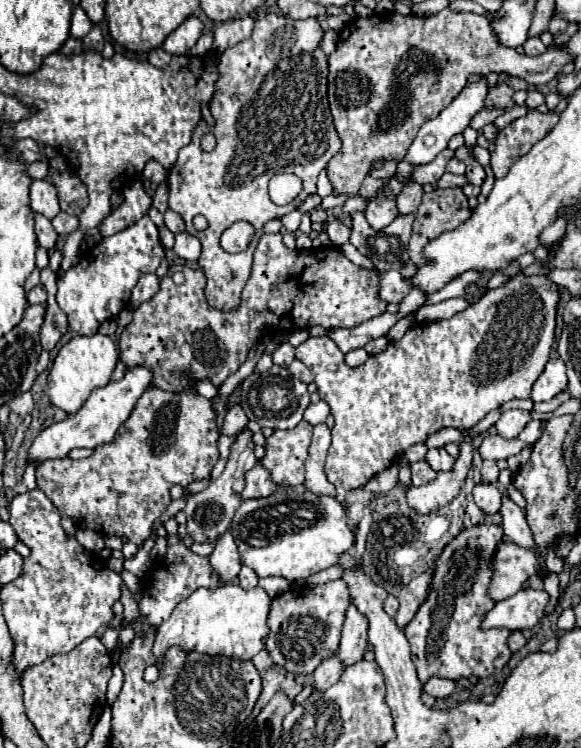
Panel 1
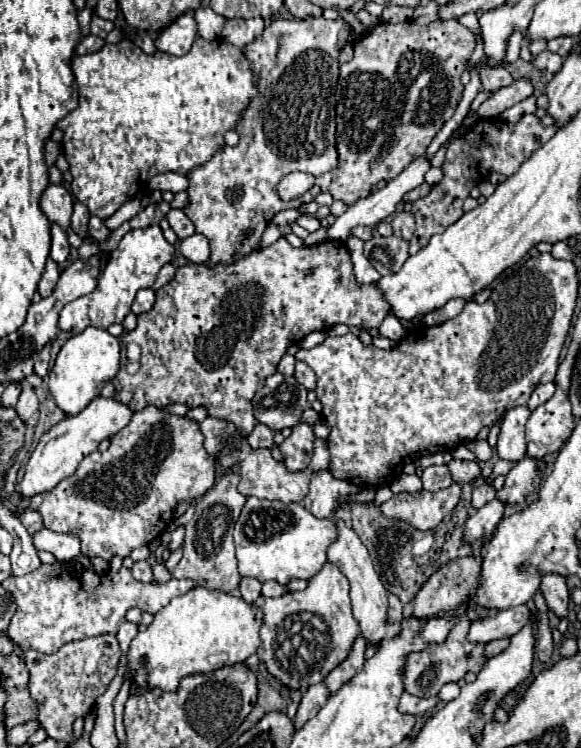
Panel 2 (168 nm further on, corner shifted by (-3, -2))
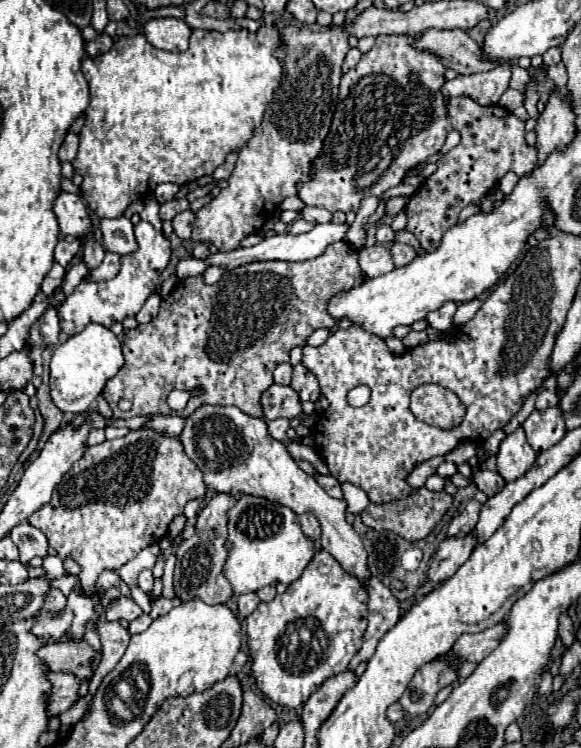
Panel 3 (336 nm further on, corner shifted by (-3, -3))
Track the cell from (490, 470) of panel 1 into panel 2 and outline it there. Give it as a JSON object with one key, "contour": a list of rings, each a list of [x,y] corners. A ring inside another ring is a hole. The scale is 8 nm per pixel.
{"contour":[[[487,482],[487,484],[483,484],[483,486],[477,486],[477,488],[473,490],[473,500],[471,500],[471,508],[473,508],[473,510],[477,510],[477,508],[485,506],[487,502],[491,502],[493,498],[495,498],[495,490],[493,490],[491,482]]]}

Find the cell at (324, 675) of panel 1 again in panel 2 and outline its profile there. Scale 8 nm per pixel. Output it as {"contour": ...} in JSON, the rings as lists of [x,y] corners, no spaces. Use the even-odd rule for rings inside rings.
{"contour":[[[321,682],[319,686],[309,686],[309,690],[305,692],[303,700],[299,702],[299,708],[297,708],[297,716],[293,718],[293,726],[295,730],[299,730],[307,720],[311,720],[327,702],[329,694],[327,694],[327,686],[325,682]]]}

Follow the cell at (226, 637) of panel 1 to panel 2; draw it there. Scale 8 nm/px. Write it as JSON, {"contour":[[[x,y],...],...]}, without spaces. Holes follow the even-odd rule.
{"contour":[[[193,588],[183,596],[177,596],[169,602],[167,608],[163,608],[159,614],[155,614],[153,622],[147,626],[145,632],[139,632],[129,650],[127,650],[127,670],[123,678],[129,684],[135,684],[135,694],[141,694],[145,688],[161,688],[175,692],[179,688],[179,682],[183,676],[189,674],[203,674],[213,672],[223,666],[233,666],[255,654],[259,646],[259,610],[255,606],[249,606],[243,598],[207,590],[207,588]]]}

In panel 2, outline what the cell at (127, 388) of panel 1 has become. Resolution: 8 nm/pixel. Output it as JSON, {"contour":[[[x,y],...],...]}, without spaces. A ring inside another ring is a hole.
{"contour":[[[97,396],[83,412],[77,416],[67,416],[59,424],[55,424],[49,432],[45,432],[33,450],[27,466],[25,466],[25,476],[19,482],[19,494],[21,498],[31,498],[35,494],[53,490],[63,478],[71,476],[77,470],[77,464],[91,452],[97,450],[99,442],[105,438],[115,436],[121,428],[125,428],[131,420],[133,412],[129,406],[123,406],[115,398],[103,398]]]}

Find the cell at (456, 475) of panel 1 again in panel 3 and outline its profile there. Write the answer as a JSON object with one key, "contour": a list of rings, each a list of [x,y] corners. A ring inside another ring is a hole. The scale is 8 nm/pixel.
{"contour":[[[421,487],[405,499],[397,499],[397,501],[389,501],[389,503],[371,503],[361,513],[361,517],[367,527],[373,527],[377,531],[387,529],[387,531],[393,531],[393,533],[405,537],[407,541],[419,541],[419,539],[425,539],[435,529],[435,525],[441,521],[441,517],[451,507],[451,501],[453,501],[453,497],[445,491],[427,491],[425,487]]]}

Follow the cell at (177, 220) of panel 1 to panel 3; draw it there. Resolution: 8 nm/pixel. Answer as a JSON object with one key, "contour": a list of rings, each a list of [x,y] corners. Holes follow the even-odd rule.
{"contour":[[[183,211],[183,213],[179,213],[179,215],[173,219],[173,231],[177,233],[179,239],[183,239],[183,241],[191,239],[193,219],[195,219],[195,213],[193,213],[193,211]]]}

